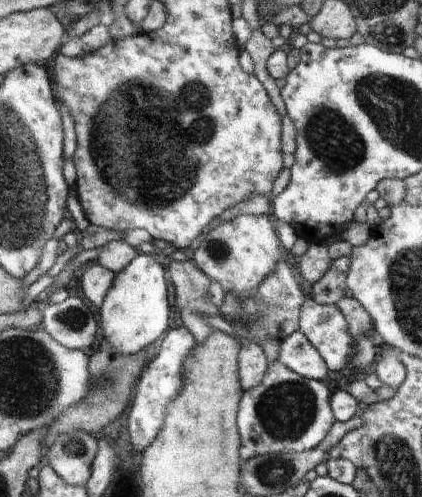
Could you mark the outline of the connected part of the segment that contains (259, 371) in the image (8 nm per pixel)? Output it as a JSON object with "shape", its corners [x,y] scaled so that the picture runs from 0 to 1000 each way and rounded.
{"shape":[[[581,684],[569,708],[569,769],[581,789],[611,777],[635,744],[635,724],[621,698],[607,690]]]}

